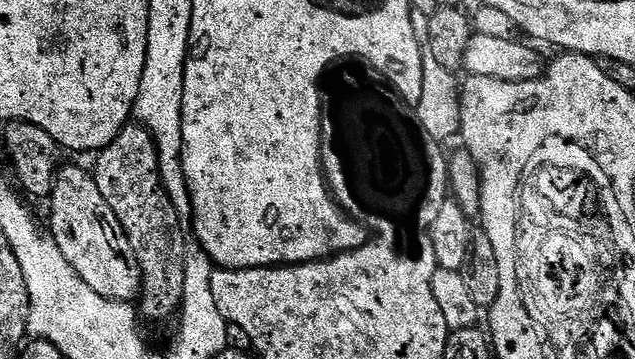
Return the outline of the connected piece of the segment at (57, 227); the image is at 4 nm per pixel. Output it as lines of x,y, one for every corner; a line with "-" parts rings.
62,164
53,180
53,192
47,198
49,204
49,229
53,232
52,244
79,271
79,279
112,301
138,300
141,291
141,272
131,251
131,243
126,239
115,211
107,207
107,199
99,195
92,172
77,165

